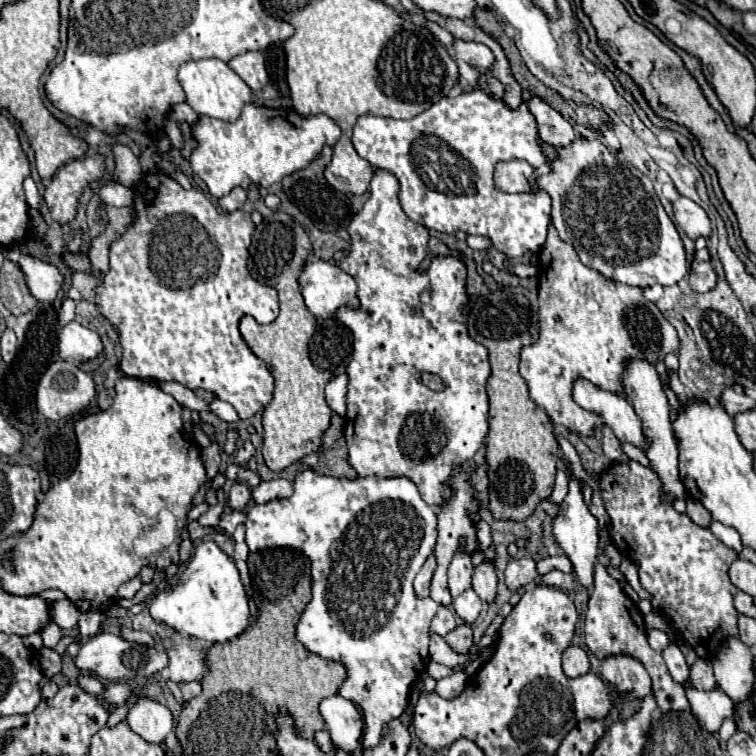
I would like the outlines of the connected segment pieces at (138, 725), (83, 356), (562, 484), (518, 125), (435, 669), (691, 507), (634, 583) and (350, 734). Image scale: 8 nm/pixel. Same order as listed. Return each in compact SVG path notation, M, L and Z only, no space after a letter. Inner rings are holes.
M147 697L137 699L137 703L129 707L125 721L137 735L141 735L149 743L161 743L175 725L171 711Z
M71 321L59 333L57 349L61 359L73 359L79 365L95 359L103 351L103 343L95 331Z
M563 467L557 469L557 481L555 481L555 487L553 487L553 493L549 495L549 501L559 505L567 495L567 473Z
M477 89L477 91L471 91L471 93L447 95L447 97L443 97L441 101L437 101L435 105L431 105L427 111L423 111L421 115L417 115L417 117L413 117L413 119L407 119L407 121L397 121L397 119L385 119L385 117L371 117L371 115L363 115L363 117L359 117L359 121L355 123L355 129L353 129L353 137L351 137L351 141L353 141L355 151L357 151L357 153L359 153L365 161L369 161L373 169L383 169L383 171L389 171L389 173L391 173L391 175L399 181L399 203L401 203L401 207L403 207L405 215L407 215L409 219L413 219L415 223L425 225L427 229L435 229L435 231L443 231L443 233L463 231L463 233L469 233L469 235L489 237L495 249L503 251L503 253L505 253L505 255L509 255L509 257L521 257L521 255L525 255L527 251L531 251L531 253L541 251L541 247L543 247L543 243L545 243L547 227L549 227L549 223L551 223L551 215L549 215L549 213L551 213L551 199L547 197L547 193L521 193L521 195L507 195L507 193L497 191L497 189L495 189L495 185L493 185L493 167L495 167L495 163L497 163L497 161L525 159L525 161L529 161L529 163L537 169L537 171L535 171L535 175L533 175L531 179L535 179L537 175L541 175L541 173L547 173L547 171L549 171L549 167L547 167L547 157L541 153L541 141L539 141L539 135L537 135L537 123L535 123L535 117L529 113L529 109L527 109L527 105L525 105L525 99L529 99L529 97L531 97L531 93L529 93L529 91L523 91L523 103L521 103L521 107L519 107L517 111L513 111L513 109L509 109L509 107L507 107L501 99L493 99L491 95L487 95L487 93L483 93L483 91L479 91L479 89ZM425 165L431 165L431 167L433 167L433 171L437 171L437 173L443 177L443 181L447 183L447 191L445 191L445 193L439 193L437 189L429 187L429 185L421 179L421 173L425 173Z
M431 661L431 663L427 665L427 675L429 675L429 677L433 677L435 681L439 681L439 679L443 679L443 677L451 675L451 673L453 673L453 671L451 671L449 667L441 665L441 663L435 663L435 661Z
M693 497L687 499L687 515L689 515L697 525L701 525L701 527L709 527L709 523L711 523L709 511L707 511L699 501L695 501Z
M623 559L623 561L621 561L621 565L619 565L619 569L621 569L621 573L627 577L629 585L635 589L635 593L637 593L641 599L649 599L649 597L651 597L647 591L643 591L643 589L641 589L639 579L637 579L637 565L635 565L633 561Z
M335 695L321 701L319 713L325 721L333 745L347 753L353 753L359 747L363 735L363 717L359 709L341 695Z

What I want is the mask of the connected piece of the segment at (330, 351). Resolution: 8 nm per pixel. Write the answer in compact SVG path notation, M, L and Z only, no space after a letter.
M273 211L267 219L263 219L261 225L255 227L253 241L251 241L251 247L249 247L249 273L253 277L261 275L257 279L261 279L263 283L277 289L277 295L279 295L279 317L273 323L259 325L253 317L243 317L241 323L239 323L241 337L245 339L249 349L261 361L265 361L265 365L269 367L269 371L271 371L271 375L275 379L273 399L265 407L263 419L261 419L263 429L265 429L265 435L263 435L263 459L265 459L265 465L275 473L283 471L293 461L299 461L305 455L319 451L321 437L327 431L329 421L331 421L331 409L325 403L325 385L331 381L331 377L337 377L337 375L345 373L347 361L351 359L351 353L345 351L345 347L343 347L343 345L347 345L347 339L343 339L343 337L351 335L349 329L343 323L339 323L337 319L317 321L317 317L313 317L309 313L309 309L305 307L305 303L303 303L297 277L299 277L309 253L311 253L311 241L307 237L307 233L303 231L303 227L291 215L287 215L283 211Z

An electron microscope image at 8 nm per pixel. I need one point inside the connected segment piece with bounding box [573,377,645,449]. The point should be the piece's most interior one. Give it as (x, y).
(616, 412)

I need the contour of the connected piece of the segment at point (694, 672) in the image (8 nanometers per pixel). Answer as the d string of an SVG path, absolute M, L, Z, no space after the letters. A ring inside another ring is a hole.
M699 659L693 667L691 667L691 681L689 681L693 687L699 687L699 689L713 689L715 685L715 677L713 677L713 669L711 669L711 663L705 661L705 659Z

